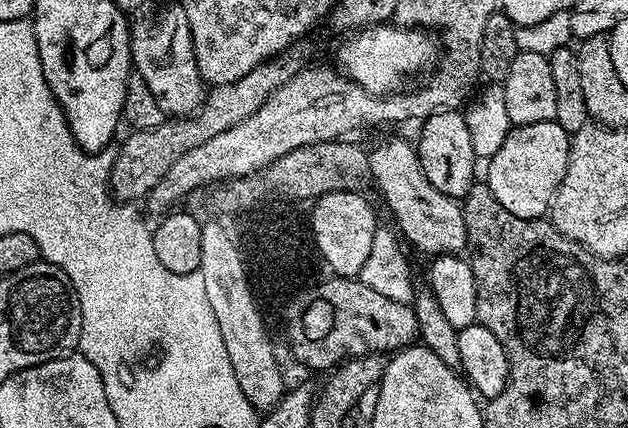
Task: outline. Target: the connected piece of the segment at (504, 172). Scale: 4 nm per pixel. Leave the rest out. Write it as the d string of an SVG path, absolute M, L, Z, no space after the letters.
M556 120L514 127L498 152L487 160L487 183L499 206L515 214L515 218L540 221L541 215L550 211L563 174L567 174L570 143L570 133L565 132Z

